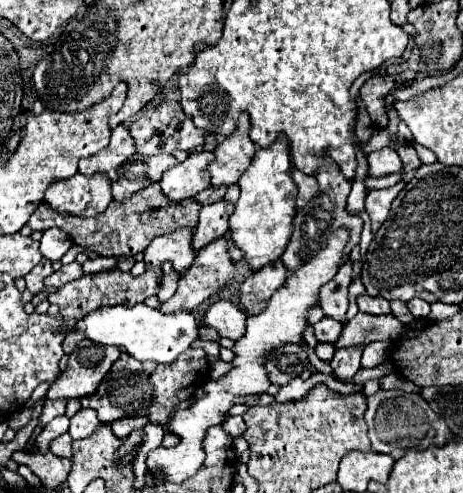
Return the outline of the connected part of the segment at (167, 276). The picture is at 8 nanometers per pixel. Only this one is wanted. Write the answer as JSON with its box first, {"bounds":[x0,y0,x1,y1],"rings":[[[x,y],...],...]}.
{"bounds":[158,261,180,303],"rings":[[[164,261],[162,263],[162,281],[160,281],[160,291],[158,291],[158,299],[160,303],[164,303],[166,299],[170,299],[178,287],[178,279],[180,279],[180,273],[170,265],[170,261]]]}

